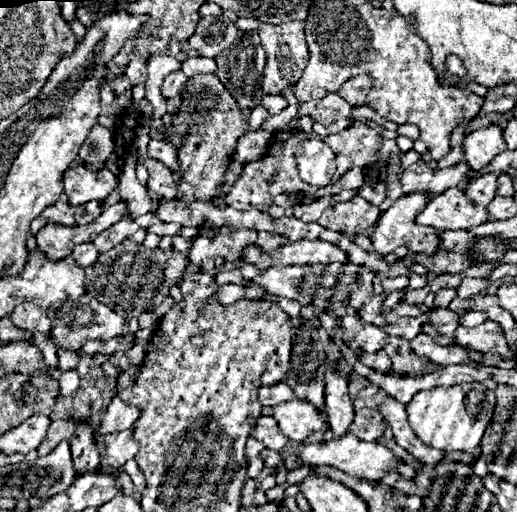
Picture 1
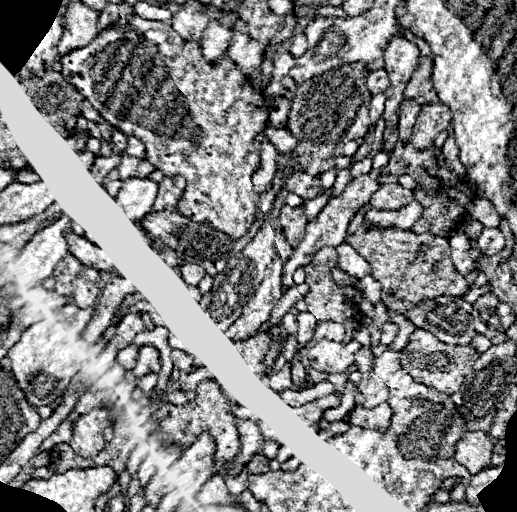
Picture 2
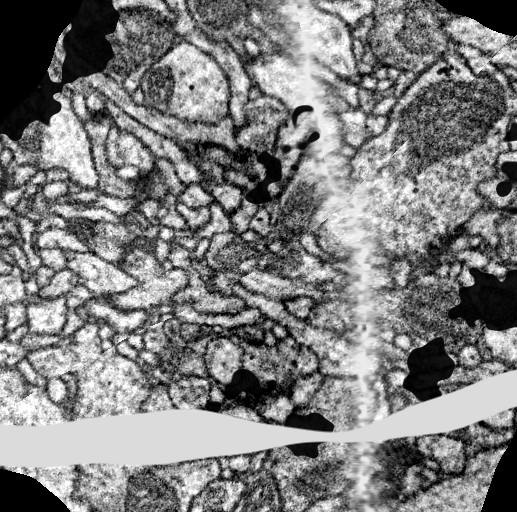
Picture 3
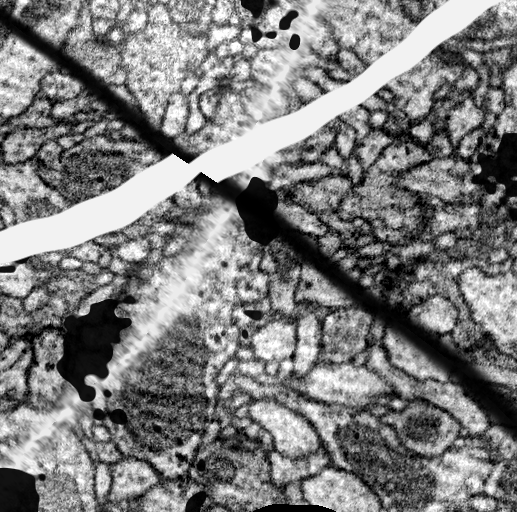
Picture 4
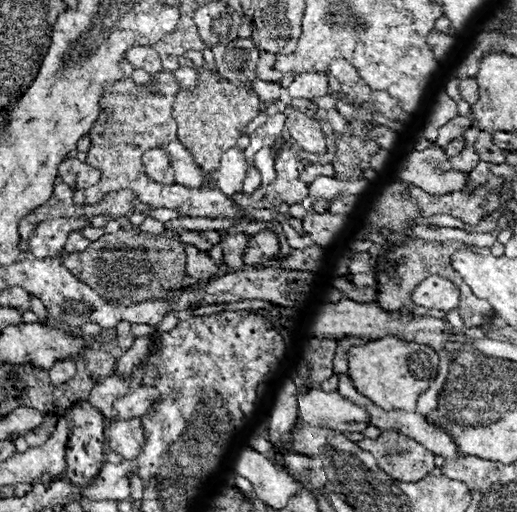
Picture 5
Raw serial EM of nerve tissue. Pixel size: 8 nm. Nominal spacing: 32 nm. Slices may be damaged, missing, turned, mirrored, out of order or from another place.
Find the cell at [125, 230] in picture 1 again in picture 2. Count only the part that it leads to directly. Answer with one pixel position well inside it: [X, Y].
[376, 109]

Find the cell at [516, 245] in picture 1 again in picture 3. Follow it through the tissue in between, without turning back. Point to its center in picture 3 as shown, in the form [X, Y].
[55, 220]

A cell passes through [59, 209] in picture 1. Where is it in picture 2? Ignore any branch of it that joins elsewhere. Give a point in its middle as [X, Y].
[419, 86]

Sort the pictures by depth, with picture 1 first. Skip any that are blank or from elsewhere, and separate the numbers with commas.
1, 3, 2, 4, 5

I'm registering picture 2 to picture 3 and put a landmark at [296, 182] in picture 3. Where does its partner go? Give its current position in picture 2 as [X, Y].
[161, 233]

